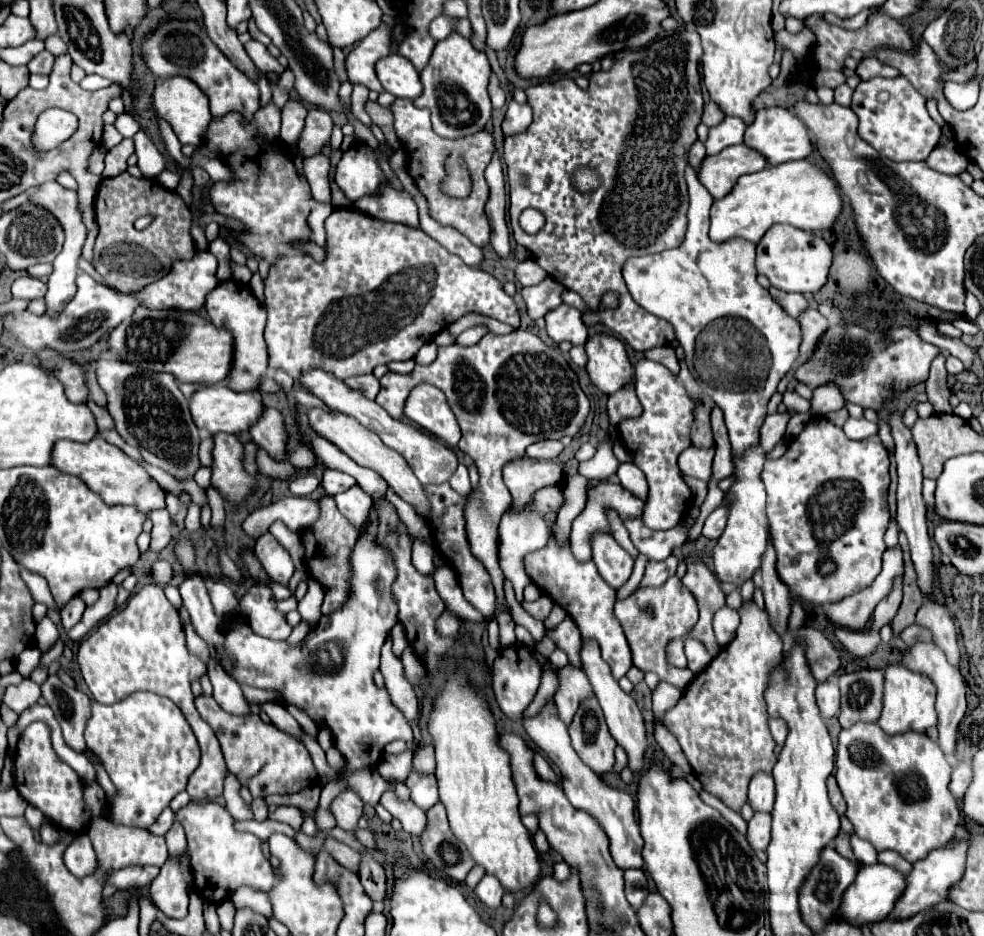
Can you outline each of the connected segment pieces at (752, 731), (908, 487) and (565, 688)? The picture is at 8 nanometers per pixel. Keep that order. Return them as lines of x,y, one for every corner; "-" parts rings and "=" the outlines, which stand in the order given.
744,601
738,613
740,625
736,637
720,649
702,673
694,675
676,707
664,715
666,729
678,739
704,789
720,797
734,811
740,811
746,801
748,781
754,771
772,771
776,763
776,743
768,729
762,693
768,673
782,655
782,637
774,631
770,615
764,609
754,601
=
890,413
888,415
888,423
892,429
892,437
894,437
894,457
898,463
898,523
900,529
906,533
908,537
908,545
910,545
910,555
918,573
918,585
924,593
924,597
932,595
932,581
934,581
934,565
932,565
932,545
930,545
930,537
928,537
928,527
926,527
926,505
922,499
922,465
918,461
918,451
916,451
916,443
912,439
912,431
910,427
904,425
904,413
=
570,663
566,667
556,667
554,671
558,675
558,689
552,697
552,703
556,705
558,717
564,721
564,725
570,725
572,713
586,695
592,695
592,687
586,675
582,675
582,671

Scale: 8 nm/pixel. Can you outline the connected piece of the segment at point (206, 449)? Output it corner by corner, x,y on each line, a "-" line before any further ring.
206,437
200,443
200,463
202,465
210,465
212,463
212,437

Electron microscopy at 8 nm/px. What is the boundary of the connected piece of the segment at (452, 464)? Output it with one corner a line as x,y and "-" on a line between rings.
310,369
310,371
304,371
300,377
298,377
298,383
310,391
312,395
316,395
322,403
326,403
330,409
334,411
340,411
344,415
350,415
354,419
358,419
358,423
362,423
364,427
368,427
370,431
374,431
382,443
386,443
388,447
392,447
394,451
398,451
410,465
410,469
414,471
414,475
418,477
418,481
422,485
428,485
428,483
444,483
448,481
448,477
454,473
458,461
456,461
456,455
450,447
446,447
442,441
438,439
432,439
428,435
424,435
420,429
416,429
414,425
408,425
404,421
396,421
392,419
376,401
364,397
360,391
348,387
342,379
338,379
336,375
328,373
328,371
322,371
322,369

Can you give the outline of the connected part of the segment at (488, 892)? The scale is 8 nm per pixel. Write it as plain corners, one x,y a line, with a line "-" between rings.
484,875
482,881
474,887
474,893
488,909
498,909
500,901
502,901
502,895
504,895
502,885
492,875

